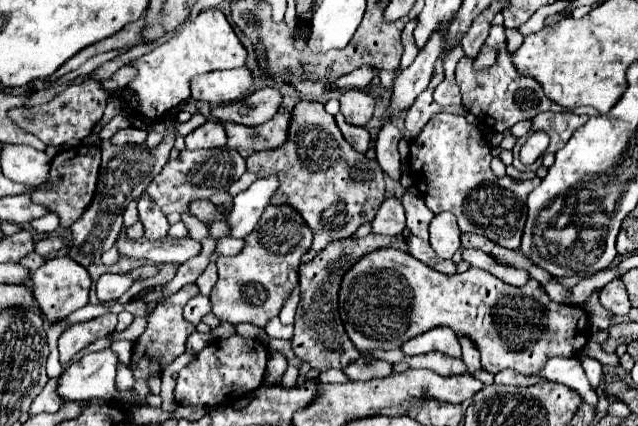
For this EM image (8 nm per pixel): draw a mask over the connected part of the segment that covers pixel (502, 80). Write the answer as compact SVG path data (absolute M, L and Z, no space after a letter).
M492 26L490 34L486 38L486 46L492 46L500 52L498 60L494 66L490 66L488 70L482 72L474 72L470 58L462 58L456 66L456 84L460 86L462 92L462 100L464 100L464 108L468 112L472 112L480 124L484 124L486 128L494 130L494 132L504 132L508 128L512 128L516 122L520 120L530 120L534 118L538 112L546 112L546 110L554 110L554 112L562 112L566 108L550 102L544 92L542 86L538 86L536 80L532 78L524 78L522 74L516 72L514 64L512 64L512 56L506 52L506 34L504 34L504 26Z

